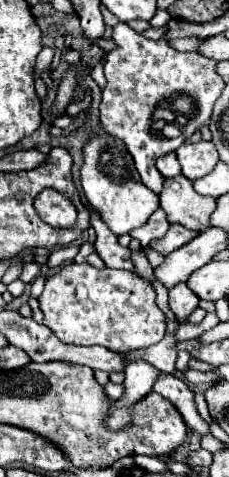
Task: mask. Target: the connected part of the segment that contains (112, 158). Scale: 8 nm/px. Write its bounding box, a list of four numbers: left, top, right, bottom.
[81,135,159,235]

